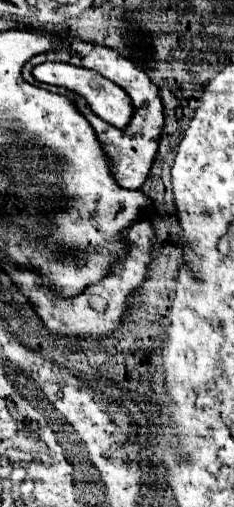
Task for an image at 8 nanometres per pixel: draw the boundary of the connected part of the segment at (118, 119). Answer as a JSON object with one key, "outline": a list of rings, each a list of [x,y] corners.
{"outline":[[[44,62],[44,64],[38,64],[34,70],[32,70],[34,78],[38,82],[44,82],[44,84],[52,84],[52,86],[60,86],[60,88],[66,88],[70,92],[76,92],[80,94],[86,104],[90,106],[90,110],[106,120],[108,124],[112,126],[118,126],[118,128],[124,128],[128,124],[128,118],[132,116],[132,100],[128,98],[128,94],[116,86],[114,82],[110,82],[108,78],[100,76],[98,72],[94,70],[86,70],[86,68],[78,68],[78,66],[72,66],[72,64],[62,64],[62,62]]]}

